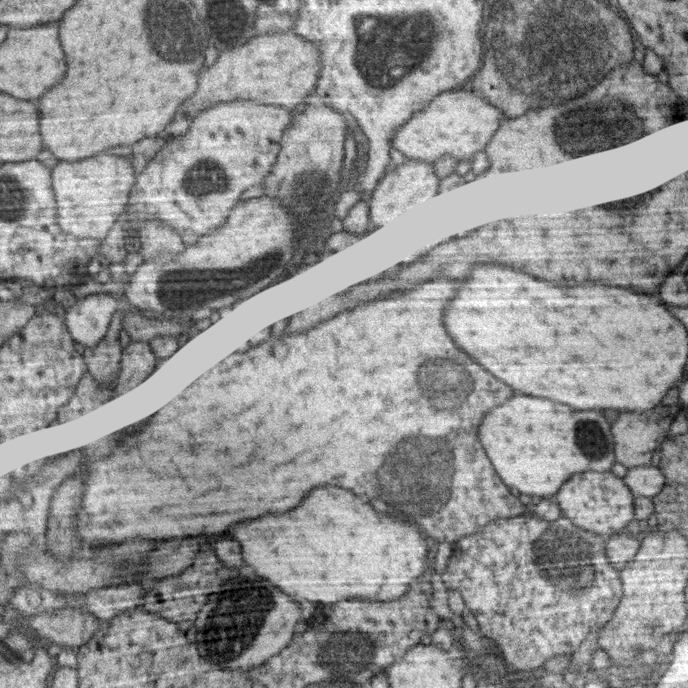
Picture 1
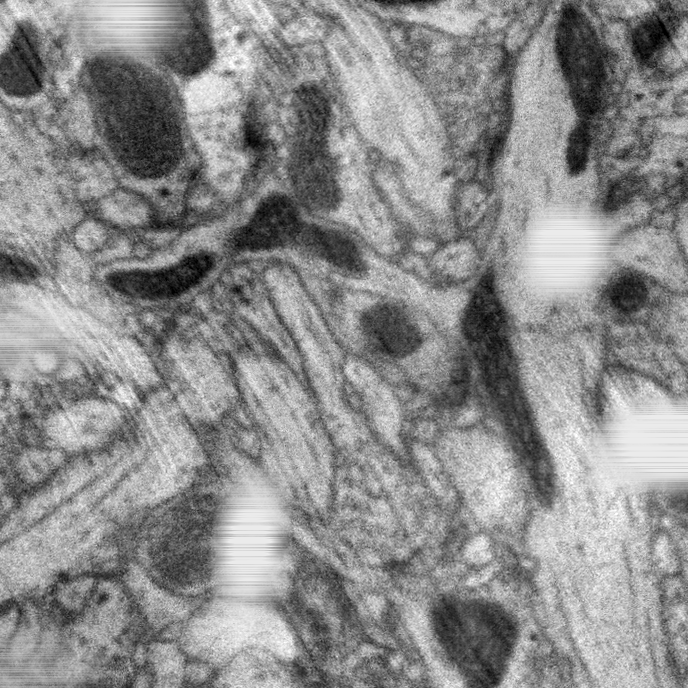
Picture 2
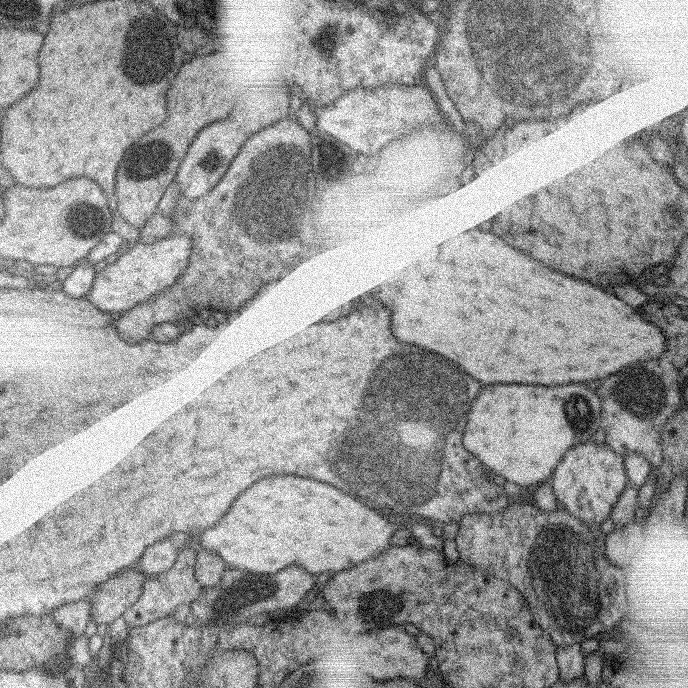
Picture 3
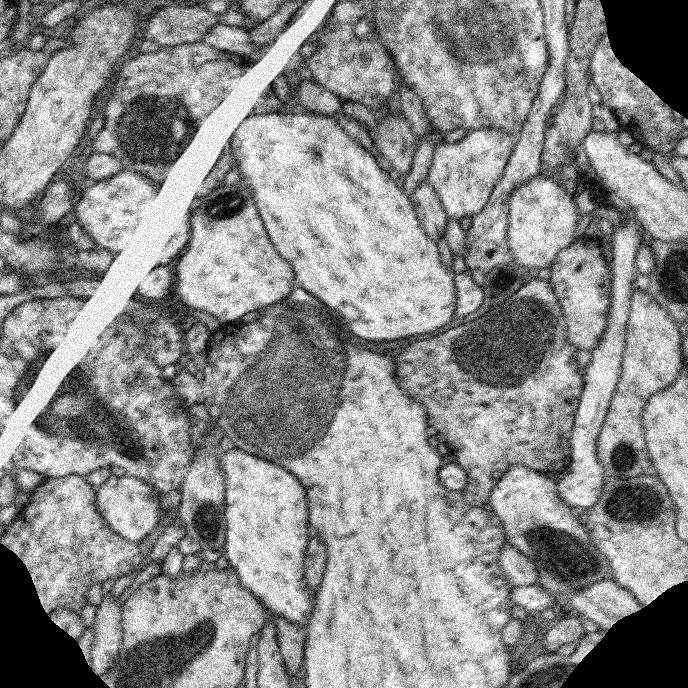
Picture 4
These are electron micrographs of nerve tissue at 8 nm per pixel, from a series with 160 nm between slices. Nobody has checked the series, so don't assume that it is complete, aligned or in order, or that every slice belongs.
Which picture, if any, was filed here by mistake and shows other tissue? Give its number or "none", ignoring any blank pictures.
2

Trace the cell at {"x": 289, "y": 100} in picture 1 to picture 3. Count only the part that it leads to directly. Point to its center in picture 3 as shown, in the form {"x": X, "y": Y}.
{"x": 206, "y": 90}

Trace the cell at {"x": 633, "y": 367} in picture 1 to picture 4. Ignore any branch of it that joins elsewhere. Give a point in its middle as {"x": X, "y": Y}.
{"x": 352, "y": 240}

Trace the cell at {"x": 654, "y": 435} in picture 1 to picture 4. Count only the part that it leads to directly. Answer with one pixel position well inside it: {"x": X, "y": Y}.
{"x": 156, "y": 119}

